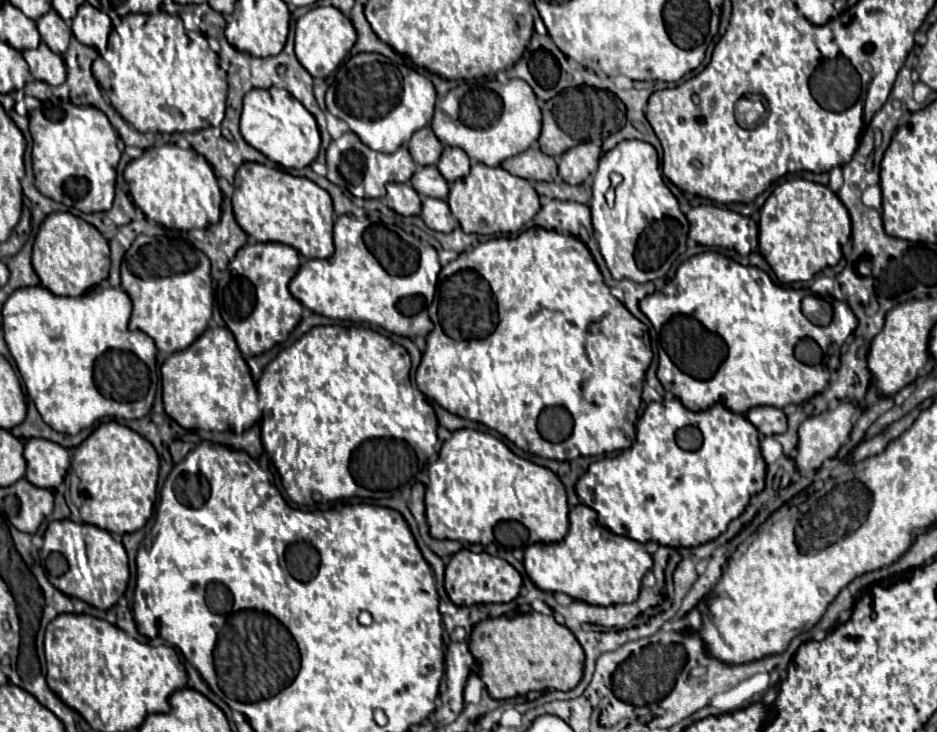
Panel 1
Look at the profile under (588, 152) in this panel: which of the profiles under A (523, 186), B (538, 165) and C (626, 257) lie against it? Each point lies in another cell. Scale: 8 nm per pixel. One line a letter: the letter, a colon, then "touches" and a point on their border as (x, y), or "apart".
A: apart
B: touches (557, 168)
C: touches (598, 165)

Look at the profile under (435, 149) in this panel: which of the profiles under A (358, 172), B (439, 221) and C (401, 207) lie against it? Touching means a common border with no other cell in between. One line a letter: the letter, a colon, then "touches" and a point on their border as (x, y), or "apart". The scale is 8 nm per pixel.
A: touches (410, 154)
B: apart
C: apart

